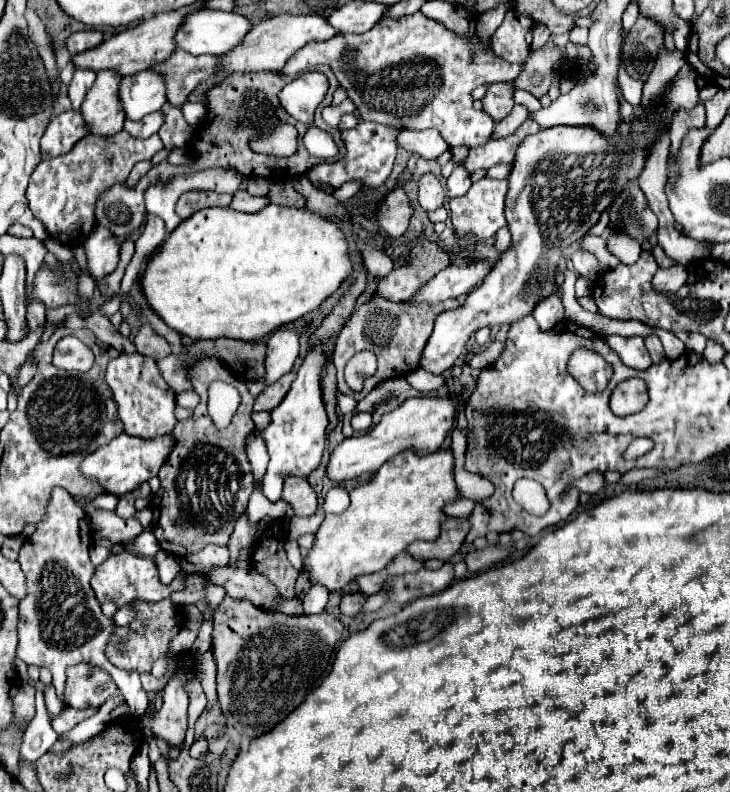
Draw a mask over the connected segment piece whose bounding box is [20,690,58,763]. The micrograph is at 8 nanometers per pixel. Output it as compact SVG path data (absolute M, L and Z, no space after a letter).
M36 690L35 701L34 719L26 727L26 733L20 745L20 755L28 763L34 763L38 757L42 757L50 749L50 745L58 739L58 733L50 725L42 691Z

